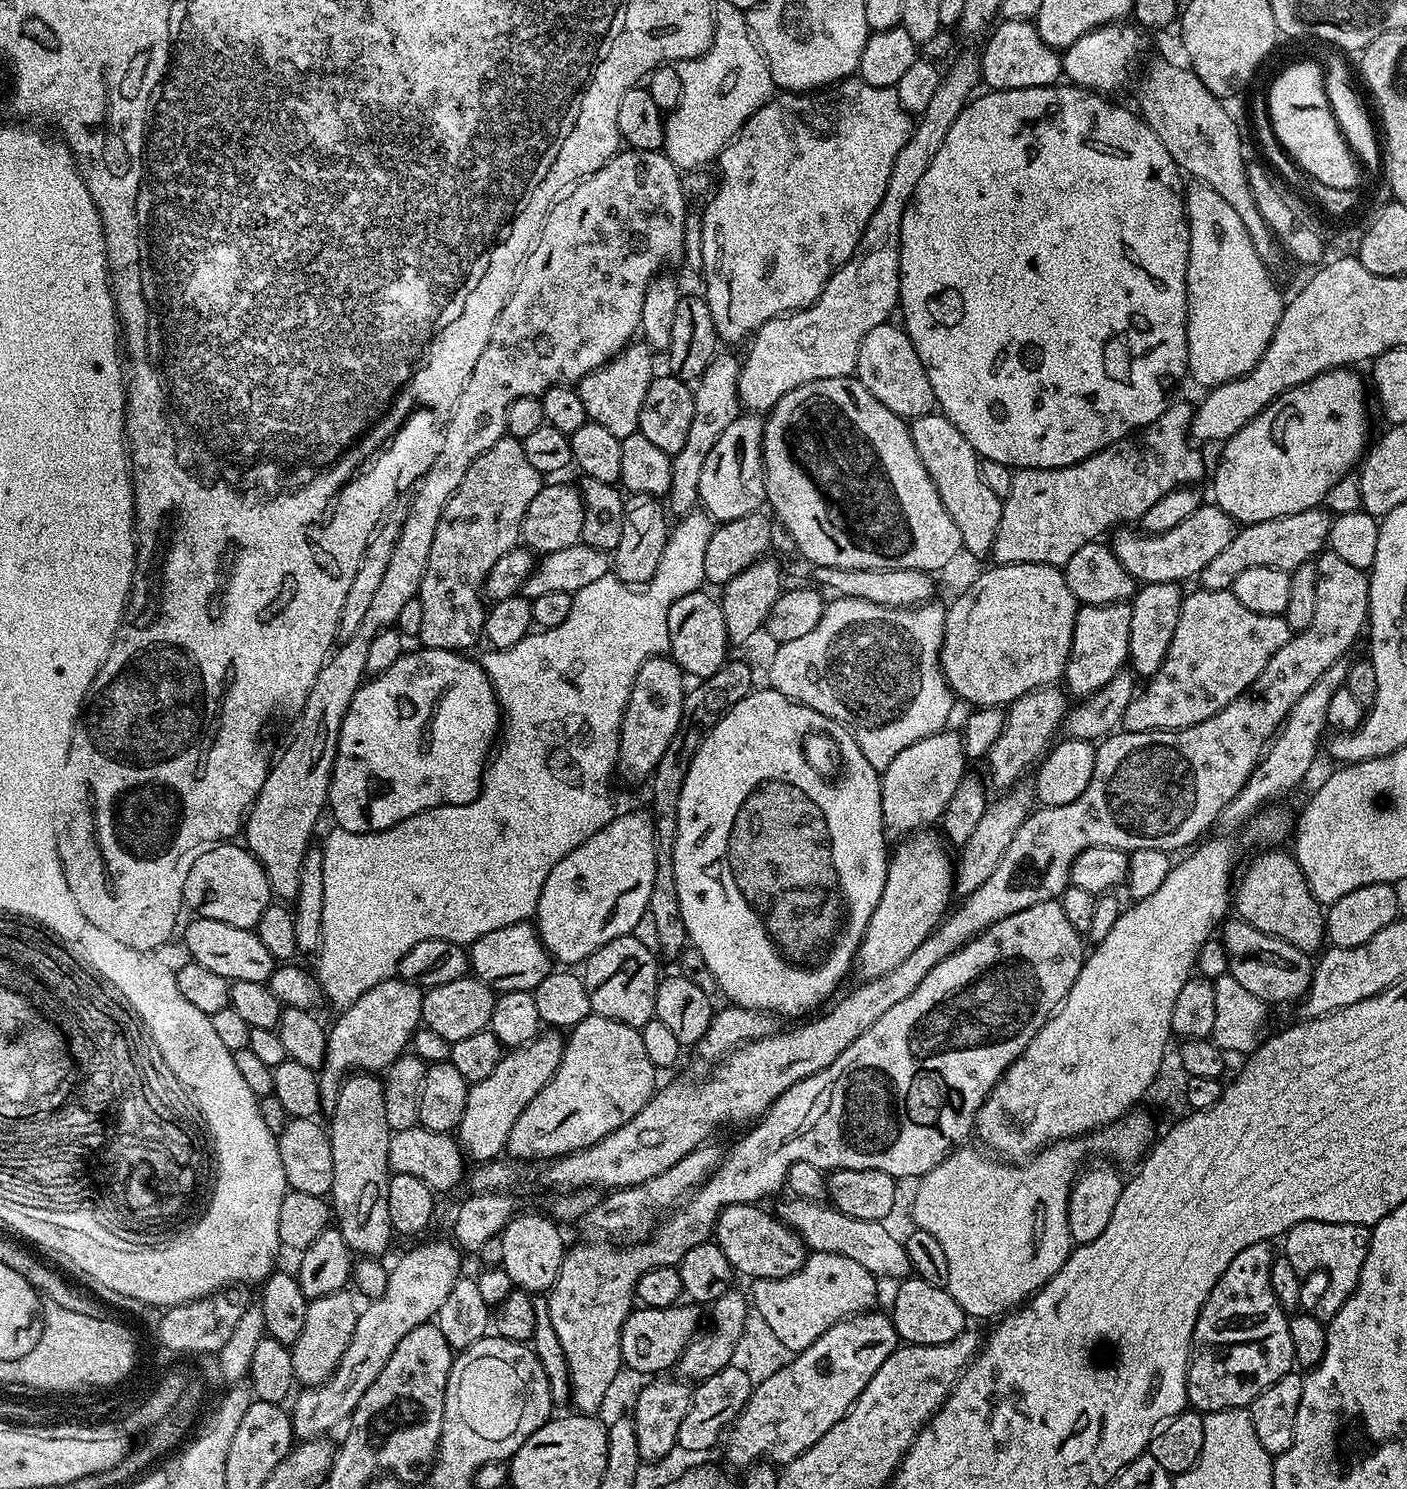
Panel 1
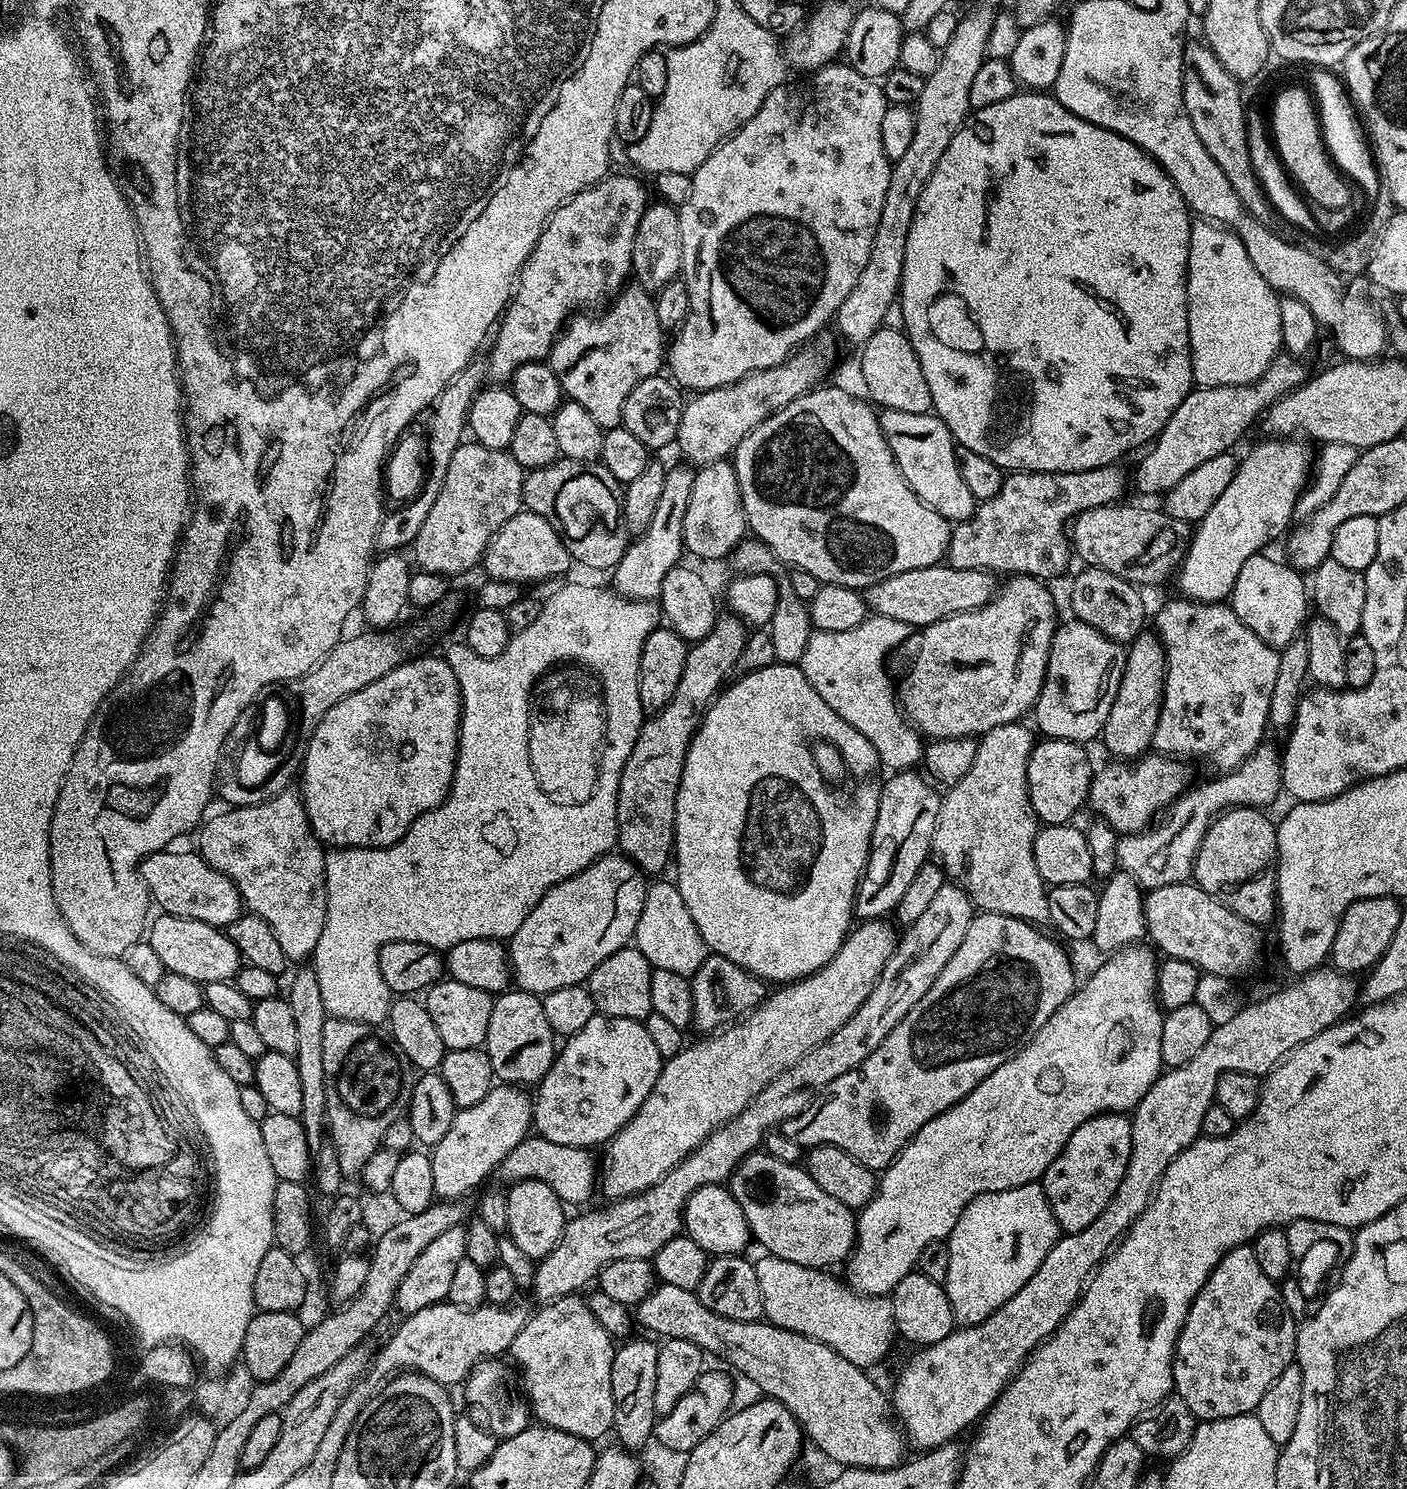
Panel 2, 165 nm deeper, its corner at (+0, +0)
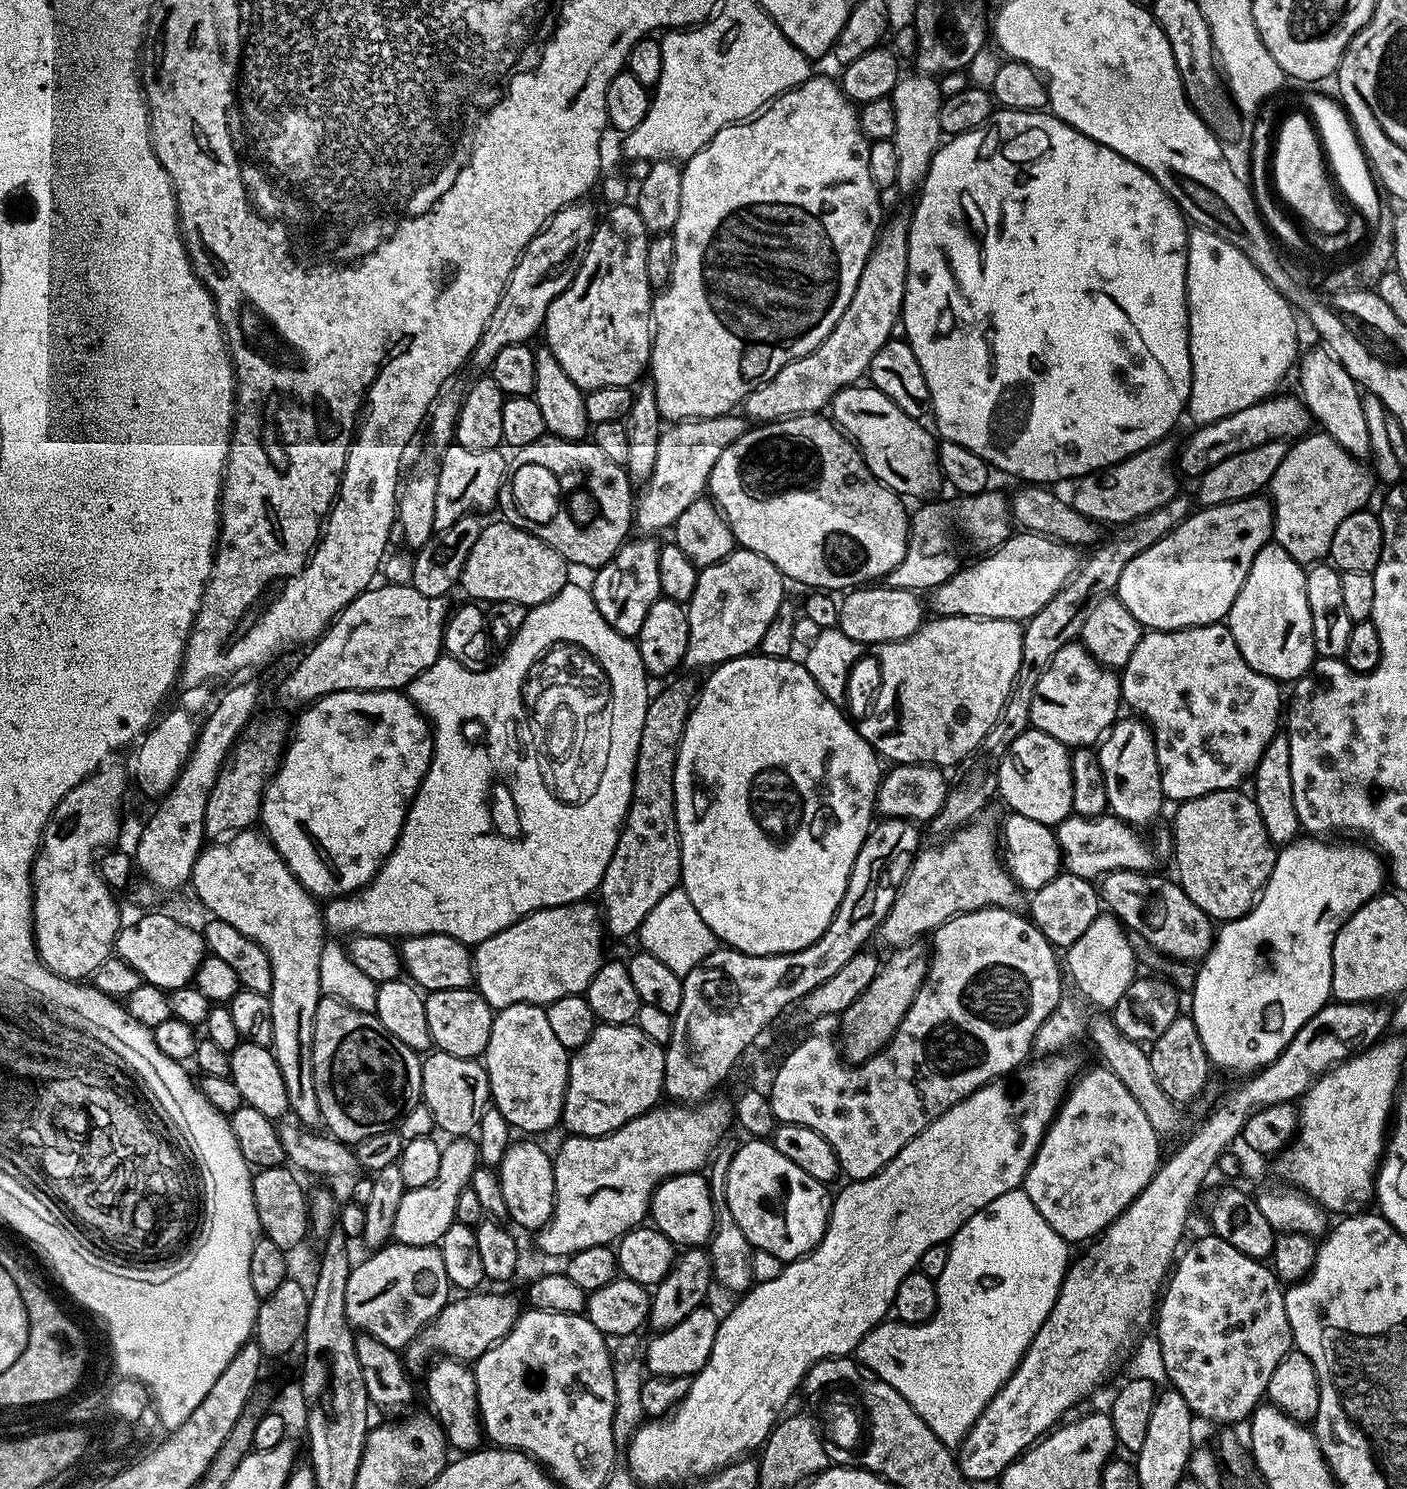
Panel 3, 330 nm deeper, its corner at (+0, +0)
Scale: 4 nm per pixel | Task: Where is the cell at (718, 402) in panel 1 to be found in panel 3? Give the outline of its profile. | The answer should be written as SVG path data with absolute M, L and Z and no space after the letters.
M629 539L614 554L608 564L603 564L595 573L590 583L590 591L598 606L598 614L618 630L618 634L631 636L640 635L642 622L646 622L646 614L650 614L650 606L661 599L660 583L658 582L658 554L661 545L655 544L655 539Z

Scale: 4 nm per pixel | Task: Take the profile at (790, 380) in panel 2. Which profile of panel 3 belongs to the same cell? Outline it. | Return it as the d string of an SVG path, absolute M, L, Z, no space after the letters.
M740 414L682 420L665 427L660 434L654 470L634 500L635 527L641 528L644 534L656 534L652 532L660 532L663 528L671 529L682 510L705 495L714 462L718 462L722 450L726 450L726 446L730 446L730 442L738 439L745 430L746 420Z

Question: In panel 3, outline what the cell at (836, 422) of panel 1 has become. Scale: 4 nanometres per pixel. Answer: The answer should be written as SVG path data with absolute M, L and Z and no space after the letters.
M824 414L791 416L785 420L774 420L749 427L738 439L730 442L730 446L722 450L718 462L714 462L714 470L710 470L706 492L720 509L724 521L730 526L732 539L739 547L754 554L762 554L762 558L770 558L770 562L774 562L774 566L778 566L778 570L784 575L785 581L792 583L793 580L796 584L805 584L805 589L808 590L835 590L834 588L851 590L871 585L886 574L890 574L890 570L894 570L894 566L898 566L898 562L902 562L906 554L910 512L909 509L904 509L905 501L878 478L874 478L855 444Z

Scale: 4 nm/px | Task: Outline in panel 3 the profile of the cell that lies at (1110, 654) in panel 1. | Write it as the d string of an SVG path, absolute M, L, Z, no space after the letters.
M1073 642L1054 654L1050 666L1046 666L1042 678L1038 678L1028 722L1031 727L1050 734L1050 738L1058 738L1063 744L1092 746L1116 723L1121 715L1120 708L1119 675L1102 667L1083 644Z

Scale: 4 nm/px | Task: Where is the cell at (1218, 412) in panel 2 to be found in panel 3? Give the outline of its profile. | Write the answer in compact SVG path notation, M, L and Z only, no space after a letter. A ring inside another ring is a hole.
M1165 438L1146 450L1126 458L1121 464L1079 477L1076 493L1070 496L1072 507L1086 518L1101 525L1120 524L1127 526L1137 516L1145 516L1170 502L1178 495L1176 488L1177 469L1174 467L1174 444ZM1173 468L1173 469L1172 469ZM1080 484L1080 485L1079 485Z

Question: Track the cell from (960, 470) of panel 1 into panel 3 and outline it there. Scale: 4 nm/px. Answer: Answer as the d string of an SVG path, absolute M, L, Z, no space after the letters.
M871 386L843 388L832 400L830 405L830 419L855 444L856 448L862 454L866 466L874 474L874 478L878 478L887 488L891 488L893 492L899 494L901 497L924 496L920 498L928 498L931 497L928 495L939 484L942 484L940 463L938 462L938 454L936 453L938 447L937 437L931 431L928 433L920 425L923 423L917 417L898 410L898 406L894 406L894 402L890 402L890 398L886 398L886 394L882 394L882 390Z

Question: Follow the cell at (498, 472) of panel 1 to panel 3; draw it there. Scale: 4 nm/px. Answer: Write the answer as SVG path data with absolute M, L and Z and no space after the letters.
M452 442L438 456L438 494L434 498L434 526L437 530L454 526L458 518L484 514L487 508L495 509L500 498L500 487L510 467L503 451L466 450L466 446Z

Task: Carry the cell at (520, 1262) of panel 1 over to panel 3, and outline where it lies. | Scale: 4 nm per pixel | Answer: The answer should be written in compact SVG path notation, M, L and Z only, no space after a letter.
M520 1138L509 1144L506 1154L502 1158L498 1169L500 1185L502 1186L502 1198L506 1202L508 1211L508 1220L511 1221L517 1229L532 1228L539 1230L547 1226L550 1218L554 1214L554 1202L556 1201L556 1191L554 1190L554 1166L553 1157L540 1144L535 1144L535 1139Z

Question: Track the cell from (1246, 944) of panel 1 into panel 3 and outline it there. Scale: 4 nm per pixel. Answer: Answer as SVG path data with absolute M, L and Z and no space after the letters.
M1118 870L1105 872L1098 884L1101 901L1125 929L1137 931L1165 957L1199 962L1212 949L1214 924L1208 915L1181 890L1175 879L1152 876L1148 872Z

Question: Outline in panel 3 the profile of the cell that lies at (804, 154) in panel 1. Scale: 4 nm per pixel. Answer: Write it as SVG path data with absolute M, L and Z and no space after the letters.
M813 74L797 88L791 88L777 96L767 108L750 120L731 124L718 134L698 154L687 160L682 168L682 202L678 210L678 222L671 233L674 238L674 270L667 284L652 297L652 359L650 361L650 383L661 417L668 422L682 420L705 420L715 416L727 416L758 386L762 386L782 366L810 354L830 330L842 318L858 278L862 278L862 266L876 244L882 228L880 222L881 189L870 178L869 140L862 134L857 105L840 88L835 79Z

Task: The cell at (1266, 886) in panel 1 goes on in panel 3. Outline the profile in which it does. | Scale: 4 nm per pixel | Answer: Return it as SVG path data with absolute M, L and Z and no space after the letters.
M1227 788L1183 801L1177 808L1172 816L1172 844L1176 847L1174 876L1181 890L1213 921L1242 918L1264 891L1278 851L1266 834L1255 799L1240 788Z

